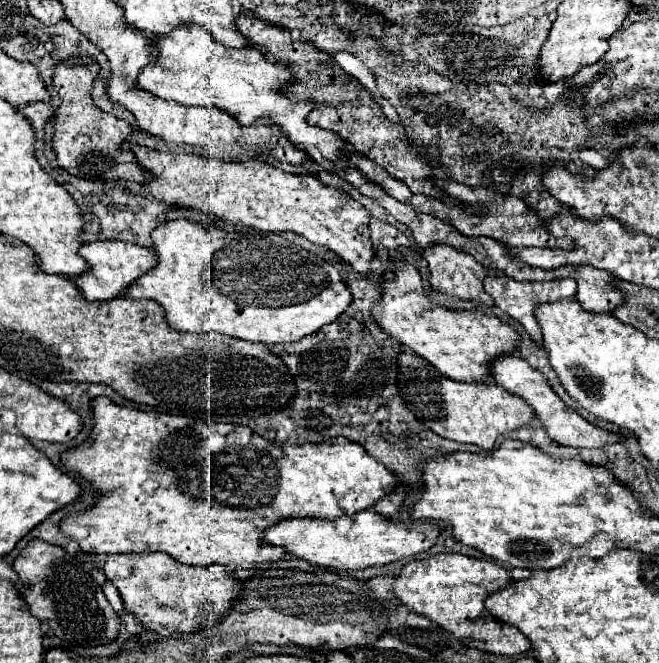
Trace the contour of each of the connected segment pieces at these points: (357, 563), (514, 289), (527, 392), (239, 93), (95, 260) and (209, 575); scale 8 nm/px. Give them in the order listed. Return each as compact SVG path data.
M359 511L351 517L337 519L313 519L313 517L289 517L263 533L263 541L275 547L283 547L289 555L303 559L315 567L329 571L351 571L373 565L385 565L391 561L407 559L425 553L437 539L439 527L435 523L399 523L373 511Z
M487 277L485 281L485 291L493 297L495 305L507 313L509 317L513 317L515 321L519 321L525 331L531 335L531 339L537 343L537 347L543 347L541 343L541 327L535 319L535 307L539 307L541 303L549 301L549 303L555 303L555 301L563 301L563 299L575 299L577 295L577 285L575 281L571 279L559 279L559 281L547 281L547 283L519 283L515 279L509 279L509 277Z
M501 355L501 357L495 357L491 363L489 363L489 375L491 379L501 385L503 389L507 389L509 393L521 397L533 411L535 411L535 417L539 419L539 423L543 425L545 433L557 441L559 445L569 445L569 447L587 447L587 449L593 449L593 447L603 447L607 443L615 443L615 441L621 441L619 435L611 433L611 431L605 431L605 429L599 429L591 423L587 423L581 415L577 415L571 407L567 407L559 397L557 393L549 387L547 379L535 371L525 359L521 357L515 357L515 355Z
M183 25L183 27L175 27L171 33L167 35L155 35L157 39L157 61L143 67L139 77L137 77L137 87L145 89L157 97L163 99L171 99L175 103L181 105L209 105L209 107L217 107L223 109L227 113L231 113L233 117L239 117L239 123L249 127L253 125L257 119L271 119L271 123L279 125L285 131L286 138L301 151L305 151L311 159L315 159L317 163L327 161L327 163L335 163L335 169L347 169L349 163L345 157L341 157L341 151L345 149L345 141L341 141L335 133L319 129L319 127L311 127L305 117L307 113L313 109L313 103L291 103L285 95L279 95L279 89L285 87L293 75L279 67L277 63L269 61L257 47L245 47L245 49L231 49L225 47L221 43L217 43L203 27L199 25Z
M123 241L83 243L79 249L79 255L87 261L89 269L75 277L75 285L87 301L103 301L103 299L121 297L125 287L129 287L137 277L141 277L143 273L147 273L147 269L155 265L153 249L145 249L145 247L123 243Z
M111 553L105 559L105 575L117 587L127 609L135 613L135 617L141 621L143 629L155 631L161 637L169 637L175 631L193 633L201 627L215 625L215 621L219 621L229 611L229 601L241 593L239 581L227 567L223 565L191 567L179 563L167 553Z

